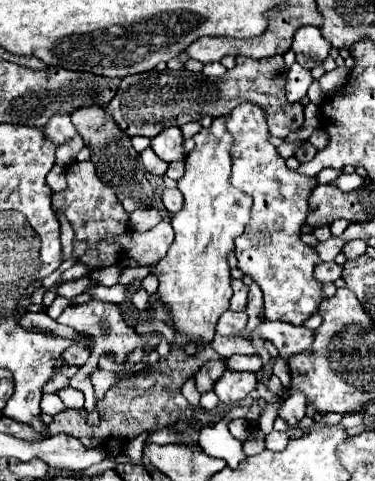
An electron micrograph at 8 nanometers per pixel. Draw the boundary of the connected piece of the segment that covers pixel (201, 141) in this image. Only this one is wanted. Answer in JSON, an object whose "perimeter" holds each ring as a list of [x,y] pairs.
{"perimeter":[[[224,117],[212,121],[212,127],[200,131],[196,137],[194,151],[186,157],[186,173],[178,181],[178,189],[184,195],[184,209],[172,217],[176,239],[168,255],[156,263],[154,275],[158,277],[158,299],[170,311],[172,327],[188,335],[184,351],[196,355],[198,341],[210,343],[218,317],[228,309],[232,287],[230,267],[226,255],[234,247],[234,239],[242,235],[250,221],[252,201],[242,191],[228,187],[230,175],[230,145],[232,135],[224,127]]]}

